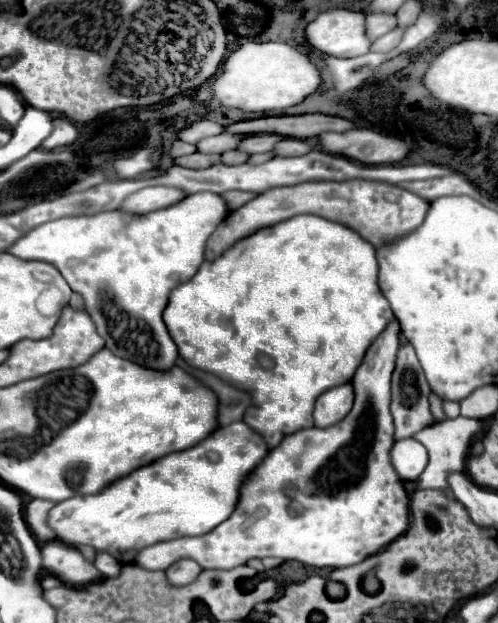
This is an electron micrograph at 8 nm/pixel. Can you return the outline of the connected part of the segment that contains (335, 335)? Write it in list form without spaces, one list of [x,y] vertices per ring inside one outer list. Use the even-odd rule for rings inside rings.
[[[302,214],[302,216],[294,216],[290,220],[284,220],[282,224],[276,224],[274,228],[262,228],[254,236],[248,236],[248,238],[240,240],[238,244],[234,244],[234,248],[224,252],[218,260],[204,262],[194,278],[190,278],[186,284],[180,284],[178,288],[174,288],[174,292],[170,294],[170,302],[164,310],[164,322],[166,322],[166,328],[174,340],[174,344],[178,346],[180,356],[192,368],[216,374],[220,380],[230,382],[232,386],[250,392],[252,406],[246,408],[244,422],[266,440],[268,448],[274,448],[280,444],[282,436],[314,426],[312,410],[314,410],[316,398],[334,386],[350,382],[358,364],[362,362],[366,350],[370,348],[370,344],[394,320],[390,304],[378,288],[376,276],[378,276],[378,264],[376,264],[376,256],[374,256],[374,246],[370,242],[358,238],[356,232],[350,232],[350,228],[346,228],[342,224],[334,224],[334,222],[322,220],[318,216]]]

